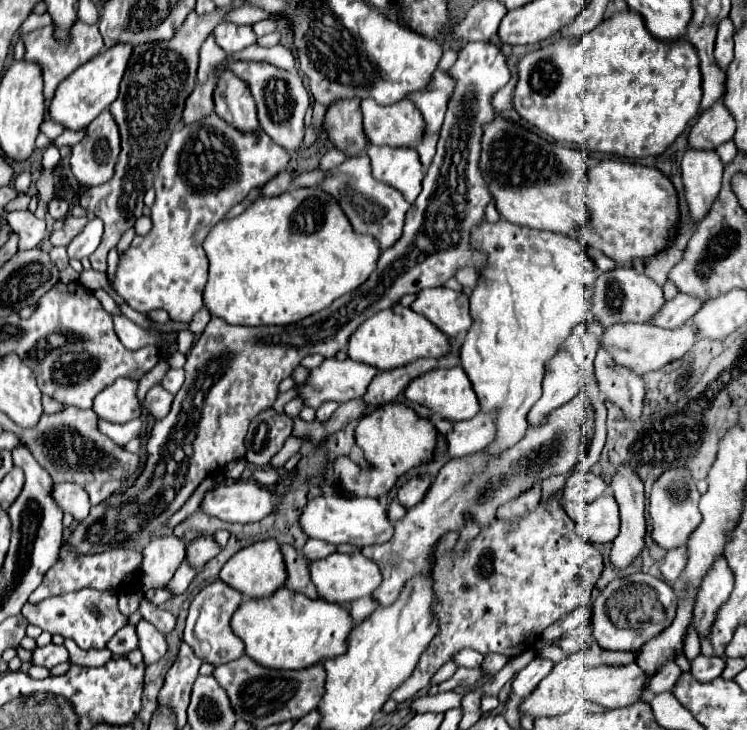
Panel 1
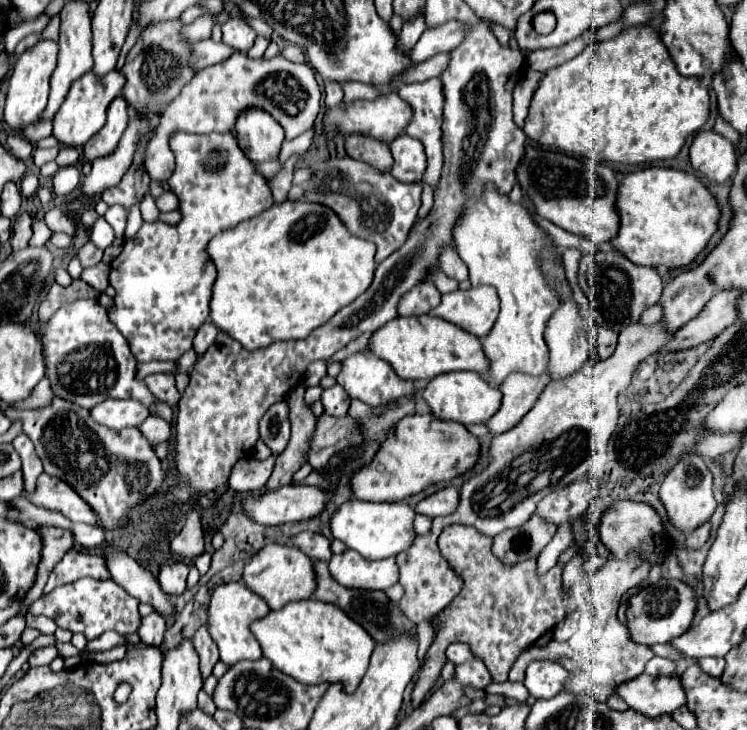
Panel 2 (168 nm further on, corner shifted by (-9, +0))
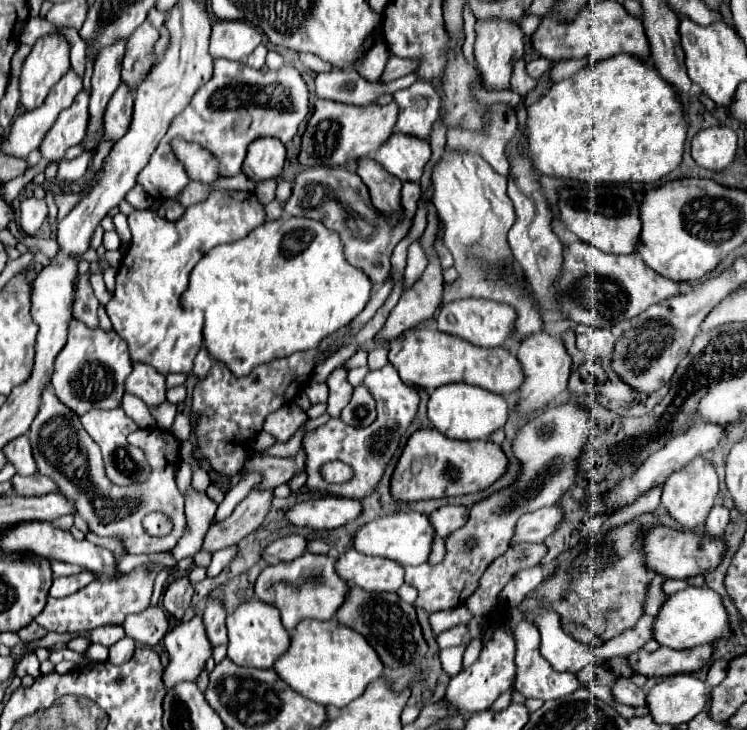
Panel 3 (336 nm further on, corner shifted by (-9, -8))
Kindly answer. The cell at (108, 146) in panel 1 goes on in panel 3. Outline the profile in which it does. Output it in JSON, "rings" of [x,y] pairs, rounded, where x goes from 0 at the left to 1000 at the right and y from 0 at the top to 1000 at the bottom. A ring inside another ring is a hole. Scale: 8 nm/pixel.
{"rings":[[[162,112],[157,126],[151,129],[143,153],[141,153],[141,189],[138,192],[159,192],[173,170],[175,170],[175,156],[178,156],[178,123]]]}

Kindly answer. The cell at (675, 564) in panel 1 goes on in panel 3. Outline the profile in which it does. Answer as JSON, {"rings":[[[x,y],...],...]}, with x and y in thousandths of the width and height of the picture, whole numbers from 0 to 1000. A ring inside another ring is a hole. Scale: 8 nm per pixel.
{"rings":[[[960,688],[960,690],[954,693],[949,710],[946,710],[946,718],[944,718],[944,723],[941,723],[941,732],[957,737],[957,734],[963,734],[963,732],[971,729],[971,721],[973,721],[973,718],[976,718],[976,699],[973,699],[965,688]]]}

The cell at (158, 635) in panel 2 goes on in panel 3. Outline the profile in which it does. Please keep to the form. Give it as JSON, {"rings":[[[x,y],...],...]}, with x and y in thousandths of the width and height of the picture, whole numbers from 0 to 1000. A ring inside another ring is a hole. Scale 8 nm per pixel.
{"rings":[[[199,830],[186,841],[173,841],[165,852],[165,860],[167,860],[167,868],[181,879],[207,885],[224,868],[226,852],[216,830]]]}

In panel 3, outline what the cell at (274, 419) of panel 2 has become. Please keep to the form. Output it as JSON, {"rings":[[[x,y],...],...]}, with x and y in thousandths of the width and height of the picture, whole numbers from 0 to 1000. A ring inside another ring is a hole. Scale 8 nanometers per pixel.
{"rings":[[[384,551],[382,556],[376,556],[373,562],[368,562],[355,573],[352,589],[368,597],[371,605],[382,605],[398,592],[398,586],[408,575],[411,575],[411,567],[395,551]]]}

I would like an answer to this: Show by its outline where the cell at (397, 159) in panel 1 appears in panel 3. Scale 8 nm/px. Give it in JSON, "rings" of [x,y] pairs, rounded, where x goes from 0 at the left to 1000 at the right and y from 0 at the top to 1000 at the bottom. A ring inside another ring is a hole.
{"rings":[[[534,181],[523,184],[521,195],[515,195],[499,214],[499,219],[505,225],[510,225],[521,238],[531,241],[537,249],[561,249],[574,216],[577,216],[577,200],[572,192],[558,189],[558,186],[548,186],[548,184],[534,184]]]}

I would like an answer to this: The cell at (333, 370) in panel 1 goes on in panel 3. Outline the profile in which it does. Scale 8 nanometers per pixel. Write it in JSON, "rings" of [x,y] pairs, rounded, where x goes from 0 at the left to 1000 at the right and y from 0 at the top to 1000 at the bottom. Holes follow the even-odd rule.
{"rings":[[[518,499],[510,507],[494,510],[487,518],[486,526],[502,542],[505,575],[491,586],[475,586],[462,581],[455,573],[442,573],[438,579],[427,584],[427,586],[411,592],[406,605],[403,605],[403,611],[408,616],[408,625],[411,625],[408,627],[408,641],[411,641],[411,649],[414,649],[411,668],[438,671],[438,674],[443,674],[448,679],[481,679],[481,682],[489,682],[489,679],[502,674],[502,668],[505,668],[521,630],[531,619],[537,597],[545,592],[545,586],[550,584],[550,578],[553,578],[553,573],[558,567],[561,540],[558,540],[556,532],[537,523],[531,507],[523,499]],[[443,630],[456,630],[456,633],[473,638],[473,644],[475,644],[473,658],[462,660],[462,663],[435,660],[430,655],[427,641],[435,633],[443,633]]]}

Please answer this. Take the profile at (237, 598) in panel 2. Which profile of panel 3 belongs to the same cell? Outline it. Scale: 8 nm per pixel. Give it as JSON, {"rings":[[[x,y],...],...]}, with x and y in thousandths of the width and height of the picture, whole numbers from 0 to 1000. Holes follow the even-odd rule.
{"rings":[[[333,822],[323,827],[309,844],[304,844],[304,863],[307,863],[304,901],[309,901],[317,912],[365,915],[368,904],[376,901],[384,885],[390,882],[390,871],[376,855],[373,836],[349,822]]]}

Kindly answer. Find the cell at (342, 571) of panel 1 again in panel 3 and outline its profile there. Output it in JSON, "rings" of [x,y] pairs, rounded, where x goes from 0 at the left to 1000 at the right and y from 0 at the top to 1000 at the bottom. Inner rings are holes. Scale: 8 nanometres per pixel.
{"rings":[[[467,753],[451,767],[454,789],[494,811],[531,811],[539,800],[539,781],[534,770],[489,762],[478,753]]]}

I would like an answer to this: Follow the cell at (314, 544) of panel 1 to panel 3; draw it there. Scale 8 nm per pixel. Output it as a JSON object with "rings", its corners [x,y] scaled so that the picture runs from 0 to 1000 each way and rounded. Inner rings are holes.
{"rings":[[[384,734],[384,737],[373,737],[368,740],[365,745],[360,745],[355,753],[352,753],[352,764],[371,764],[371,767],[395,767],[398,762],[403,762],[408,756],[408,748],[411,748],[411,740],[406,734]]]}

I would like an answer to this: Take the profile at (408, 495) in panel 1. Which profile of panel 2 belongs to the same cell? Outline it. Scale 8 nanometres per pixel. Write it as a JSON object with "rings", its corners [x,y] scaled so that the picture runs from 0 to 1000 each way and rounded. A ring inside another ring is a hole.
{"rings":[[[598,666],[593,671],[585,671],[582,677],[566,682],[556,699],[561,704],[569,704],[574,710],[582,710],[582,707],[596,707],[596,704],[604,704],[609,696],[612,696],[612,688],[614,688],[614,674],[609,666]]]}

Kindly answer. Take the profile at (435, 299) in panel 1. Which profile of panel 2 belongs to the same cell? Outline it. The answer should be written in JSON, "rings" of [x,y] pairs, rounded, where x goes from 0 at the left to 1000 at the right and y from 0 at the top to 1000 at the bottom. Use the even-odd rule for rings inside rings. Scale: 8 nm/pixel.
{"rings":[[[657,392],[609,397],[593,403],[590,416],[582,419],[577,430],[620,449],[622,455],[631,455],[639,463],[647,463],[665,438],[668,405]]]}

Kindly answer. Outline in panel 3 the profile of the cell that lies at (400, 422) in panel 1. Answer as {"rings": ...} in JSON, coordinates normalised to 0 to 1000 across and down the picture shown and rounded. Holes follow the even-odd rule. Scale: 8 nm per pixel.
{"rings":[[[558,589],[526,647],[523,674],[526,682],[537,688],[561,688],[593,679],[620,679],[631,674],[641,674],[655,668],[679,647],[681,630],[668,608],[657,603],[636,603],[636,605],[609,605],[596,600],[588,589]]]}

